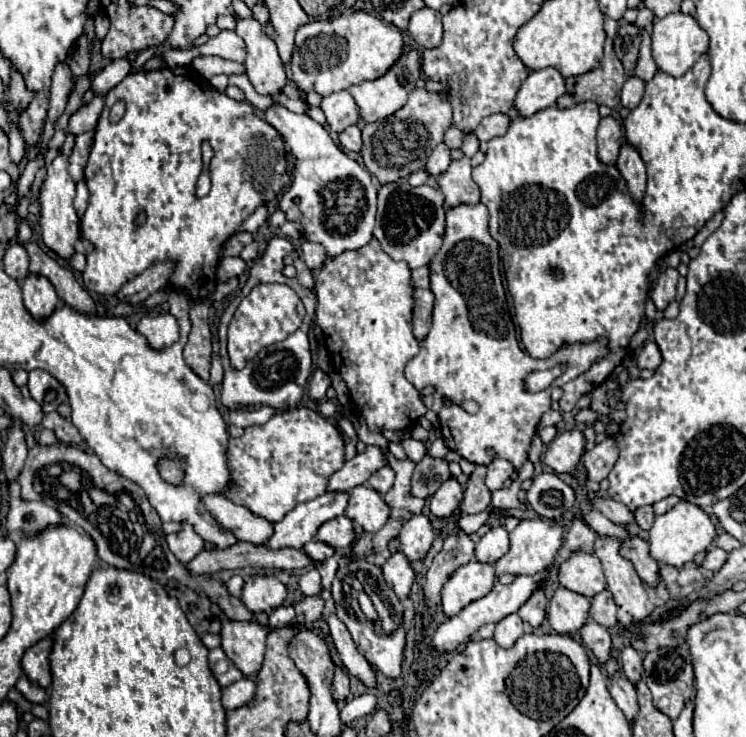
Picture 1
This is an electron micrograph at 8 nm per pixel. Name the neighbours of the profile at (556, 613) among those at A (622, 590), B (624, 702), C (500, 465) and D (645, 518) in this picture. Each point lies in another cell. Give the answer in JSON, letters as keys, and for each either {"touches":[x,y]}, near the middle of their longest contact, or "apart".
{"A":"apart","B":"apart","C":"apart","D":"apart"}

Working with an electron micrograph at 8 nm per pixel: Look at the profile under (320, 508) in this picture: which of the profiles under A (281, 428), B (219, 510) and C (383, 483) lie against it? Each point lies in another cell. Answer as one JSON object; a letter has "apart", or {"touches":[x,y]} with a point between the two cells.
{"A":{"touches":[300,503]},"B":{"touches":[273,534]},"C":"apart"}

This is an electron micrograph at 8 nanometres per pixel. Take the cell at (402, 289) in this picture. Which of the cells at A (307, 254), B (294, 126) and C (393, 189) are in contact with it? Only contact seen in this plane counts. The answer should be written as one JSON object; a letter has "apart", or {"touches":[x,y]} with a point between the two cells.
{"A":{"touches":[322,265]},"B":{"touches":[351,249]},"C":{"touches":[389,255]}}

